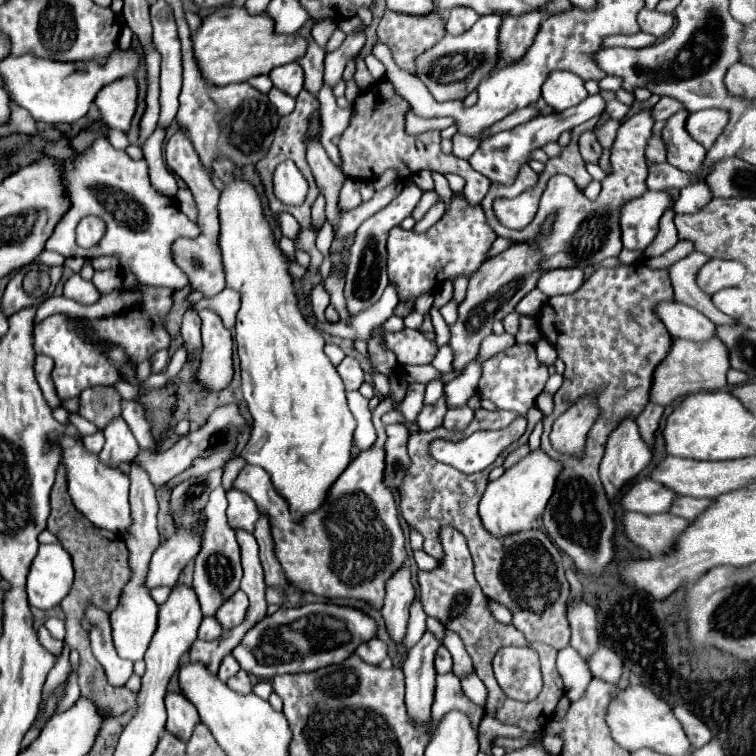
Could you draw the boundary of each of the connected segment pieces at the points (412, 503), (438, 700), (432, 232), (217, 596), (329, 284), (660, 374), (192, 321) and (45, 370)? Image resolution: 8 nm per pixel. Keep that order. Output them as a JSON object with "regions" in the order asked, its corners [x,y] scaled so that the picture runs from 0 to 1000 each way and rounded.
{"regions":[[[[636,540],[636,542],[628,542],[626,558],[614,569],[591,569],[587,563],[582,563],[570,571],[560,571],[560,569],[541,571],[538,598],[544,603],[544,614],[533,630],[533,640],[528,643],[530,683],[536,685],[541,698],[552,701],[560,709],[560,714],[562,714],[560,728],[567,735],[573,735],[575,741],[586,738],[586,725],[578,717],[581,698],[583,696],[604,698],[618,712],[618,720],[620,720],[620,728],[623,728],[623,735],[628,743],[628,765],[631,765],[636,780],[642,783],[642,788],[649,794],[657,794],[660,799],[665,799],[676,807],[679,828],[687,836],[692,836],[692,841],[697,847],[718,849],[718,852],[731,854],[734,860],[742,860],[750,854],[755,833],[753,833],[753,823],[747,815],[747,794],[753,788],[753,770],[747,767],[747,751],[745,751],[745,741],[742,741],[737,722],[726,714],[726,709],[721,704],[708,701],[708,698],[697,701],[697,704],[676,706],[676,709],[671,709],[671,717],[668,717],[668,712],[649,709],[649,704],[644,704],[644,698],[639,698],[639,690],[634,688],[634,677],[631,677],[649,619],[660,616],[671,598],[676,598],[679,593],[697,585],[702,566],[708,563],[710,556],[718,553],[718,548],[710,540],[702,540],[697,545],[694,577],[689,577],[681,587],[676,587],[676,593],[668,595],[652,616],[647,616],[631,627],[612,627],[591,614],[575,611],[565,601],[565,587],[573,579],[610,582],[612,577],[620,577],[628,569],[668,566],[679,553],[681,553],[681,548],[671,545],[671,542],[647,545],[647,542]]],[[[599,889],[586,892],[586,894],[581,892],[578,907],[575,907],[575,926],[573,926],[573,934],[570,934],[570,950],[573,950],[573,955],[581,955],[581,952],[586,952],[586,947],[591,942],[599,942],[599,939],[618,944],[618,950],[623,952],[623,960],[634,971],[634,955],[639,950],[639,937],[626,931],[612,918],[607,897]]],[[[599,257],[594,278],[562,310],[536,307],[528,299],[517,302],[512,312],[515,370],[525,376],[530,397],[549,397],[554,389],[575,384],[578,376],[599,370],[604,362],[623,365],[642,344],[642,333],[655,315],[655,307],[639,288],[636,272],[620,272],[610,257]]],[[[290,643],[276,655],[276,661],[269,675],[274,690],[269,704],[269,720],[263,735],[258,735],[258,762],[255,762],[255,780],[263,791],[269,815],[282,815],[287,804],[316,780],[319,770],[319,741],[316,741],[316,720],[311,714],[308,698],[300,693],[299,675],[302,664],[298,646]]],[[[454,362],[435,365],[430,370],[430,381],[433,381],[435,392],[438,392],[438,402],[448,410],[451,423],[459,423],[462,421],[462,413],[456,410],[456,394],[454,394]]],[[[951,447],[925,452],[925,455],[914,452],[914,450],[893,450],[888,466],[866,489],[866,503],[864,503],[858,526],[874,537],[885,537],[890,529],[903,526],[914,519],[959,513],[962,511],[959,495],[964,487],[967,487],[967,481],[964,481],[962,460],[956,460],[956,452]]],[[[250,405],[247,413],[242,415],[242,426],[239,426],[239,444],[242,444],[242,452],[247,455],[247,463],[250,463],[250,471],[266,460],[266,423],[263,423],[263,413]]],[[[49,471],[46,474],[46,497],[49,497],[49,505],[52,505],[52,513],[62,529],[62,534],[73,542],[81,537],[81,529],[73,519],[73,511],[70,511],[70,503],[67,503],[67,489],[70,489],[70,476],[62,474],[62,471]]]]}

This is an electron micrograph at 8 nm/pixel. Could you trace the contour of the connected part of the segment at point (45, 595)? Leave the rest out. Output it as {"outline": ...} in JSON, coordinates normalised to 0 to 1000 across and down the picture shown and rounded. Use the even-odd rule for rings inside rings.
{"outline":[[[54,720],[36,765],[36,791],[44,804],[75,802],[97,772],[94,733],[75,720]]]}

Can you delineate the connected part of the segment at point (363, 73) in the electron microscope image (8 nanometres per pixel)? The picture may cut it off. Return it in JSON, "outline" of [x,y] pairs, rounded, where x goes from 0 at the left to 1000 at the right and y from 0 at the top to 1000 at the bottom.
{"outline":[[[478,74],[472,77],[470,108],[472,108],[472,114],[475,114],[480,122],[483,122],[483,119],[488,119],[488,116],[496,111],[496,106],[493,106],[493,101],[485,95],[485,87],[483,87],[483,82],[480,82],[480,77],[478,77]]]}

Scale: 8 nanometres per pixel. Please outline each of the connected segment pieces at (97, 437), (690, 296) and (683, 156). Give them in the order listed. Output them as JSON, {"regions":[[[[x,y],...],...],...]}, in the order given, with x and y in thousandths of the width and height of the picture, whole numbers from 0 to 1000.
{"regions":[[[[134,571],[120,574],[120,577],[112,577],[112,579],[110,579],[110,587],[112,587],[112,593],[115,593],[120,601],[131,601],[138,590],[138,586],[139,579]]],[[[911,336],[909,341],[888,349],[882,354],[888,373],[890,373],[890,384],[893,384],[893,394],[909,405],[922,407],[925,413],[930,413],[940,426],[946,429],[975,429],[975,423],[970,423],[967,418],[959,418],[956,413],[951,413],[940,394],[935,389],[930,389],[925,384],[925,378],[919,376],[919,362],[922,357],[938,347],[938,339],[933,336]]],[[[903,143],[903,148],[893,148],[893,153],[888,153],[877,169],[882,214],[909,228],[925,228],[935,198],[927,190],[919,190],[919,185],[914,185],[914,177],[906,169],[909,153],[911,148]]]]}

